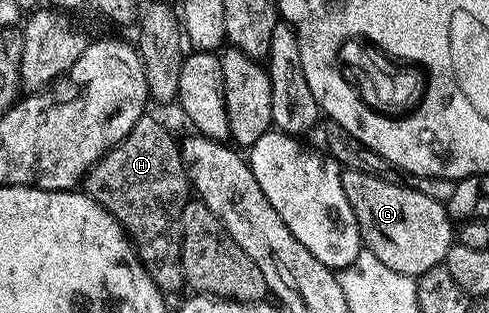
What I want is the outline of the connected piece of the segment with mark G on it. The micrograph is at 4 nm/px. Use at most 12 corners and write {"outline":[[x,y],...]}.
{"outline":[[341,170],[363,246],[403,275],[454,246],[443,203]]}

